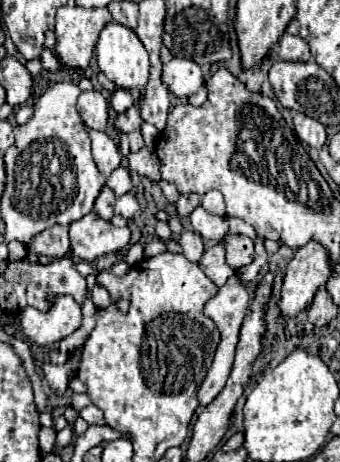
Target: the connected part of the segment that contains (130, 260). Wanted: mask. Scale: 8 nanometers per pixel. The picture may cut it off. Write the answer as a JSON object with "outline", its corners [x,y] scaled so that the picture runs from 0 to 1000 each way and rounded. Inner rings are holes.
{"outline":[[[412,526],[391,528],[379,535],[374,554],[371,554],[371,569],[382,576],[391,578],[406,567],[415,567],[424,558],[421,545],[424,535]]]}

